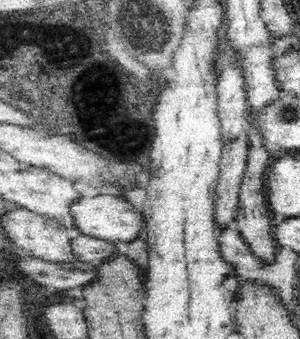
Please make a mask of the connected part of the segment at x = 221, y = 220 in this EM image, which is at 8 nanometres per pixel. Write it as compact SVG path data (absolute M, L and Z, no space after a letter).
M247 135L229 138L224 143L215 195L215 223L217 229L234 225L239 190L247 170L250 147L251 144Z

